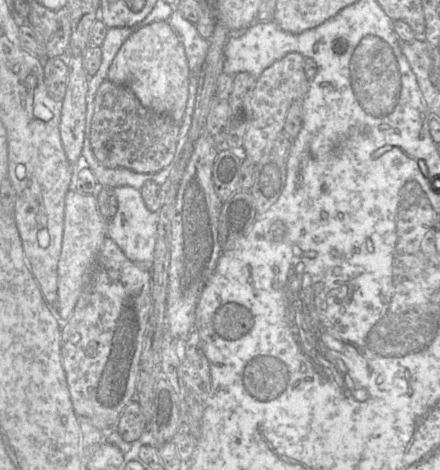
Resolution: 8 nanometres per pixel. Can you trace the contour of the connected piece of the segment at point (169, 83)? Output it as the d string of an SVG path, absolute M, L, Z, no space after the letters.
M157 21L137 29L123 43L107 75L113 83L128 87L141 104L157 114L183 122L186 112L191 71L185 50L168 21Z

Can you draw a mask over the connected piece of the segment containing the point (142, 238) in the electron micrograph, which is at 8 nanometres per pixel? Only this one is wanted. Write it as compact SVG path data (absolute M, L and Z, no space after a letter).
M131 186L111 189L118 199L118 211L109 220L107 235L123 251L126 257L144 270L151 270L157 241L158 213L151 212L145 205L141 191Z

